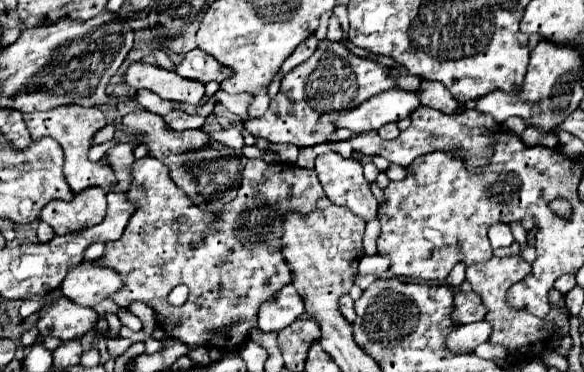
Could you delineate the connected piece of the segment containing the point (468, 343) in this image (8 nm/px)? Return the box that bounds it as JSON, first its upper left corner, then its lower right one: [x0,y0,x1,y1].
[447,321,491,351]

